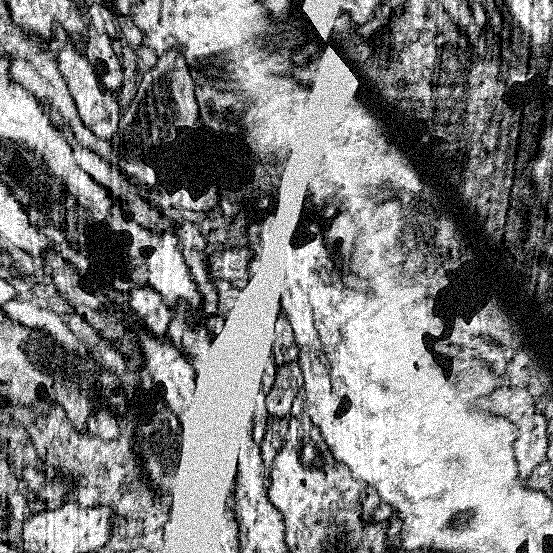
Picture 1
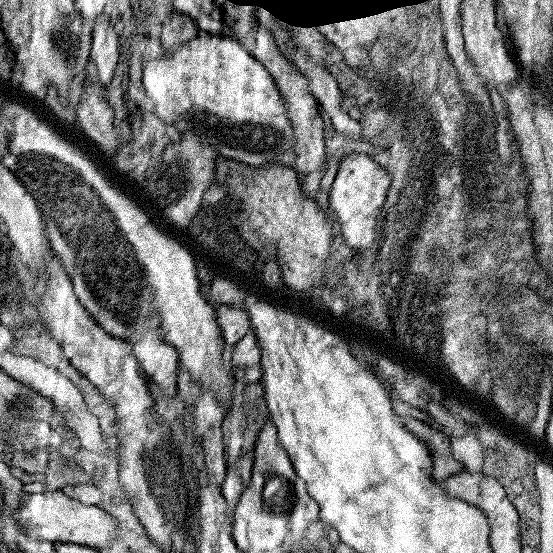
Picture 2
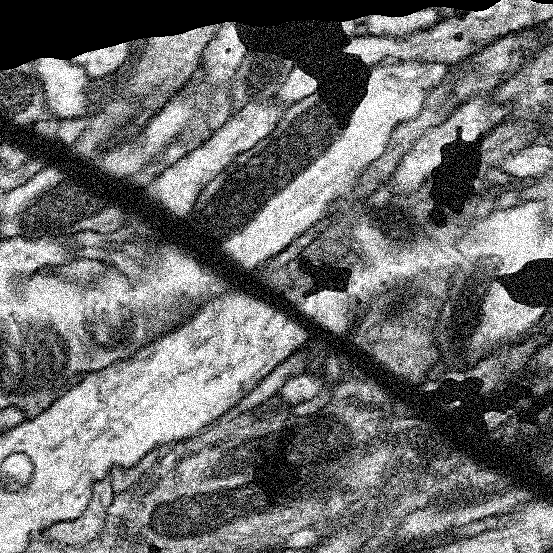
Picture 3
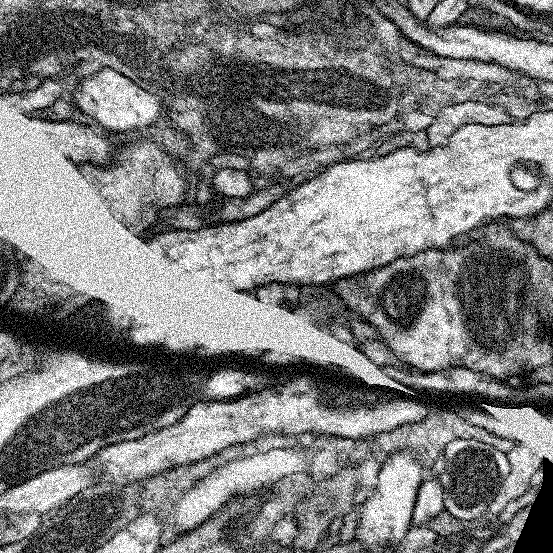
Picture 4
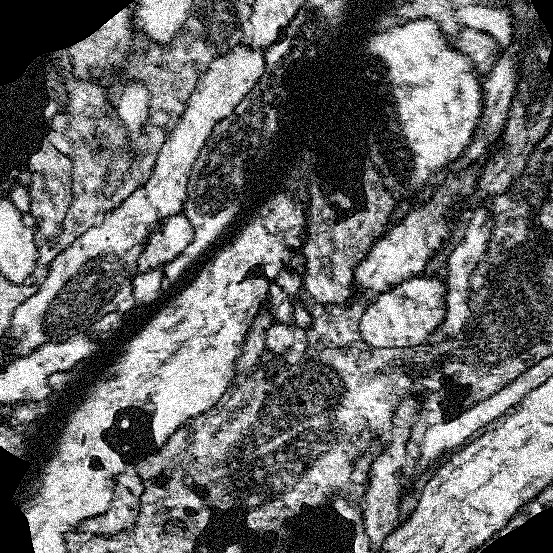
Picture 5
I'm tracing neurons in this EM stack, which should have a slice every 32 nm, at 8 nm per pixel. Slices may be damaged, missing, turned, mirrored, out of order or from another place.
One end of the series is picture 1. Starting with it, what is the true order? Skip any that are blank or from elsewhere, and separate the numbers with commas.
1, 2, 4, 3, 5

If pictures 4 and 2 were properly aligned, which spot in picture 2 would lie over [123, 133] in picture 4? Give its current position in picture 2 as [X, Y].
[328, 207]

